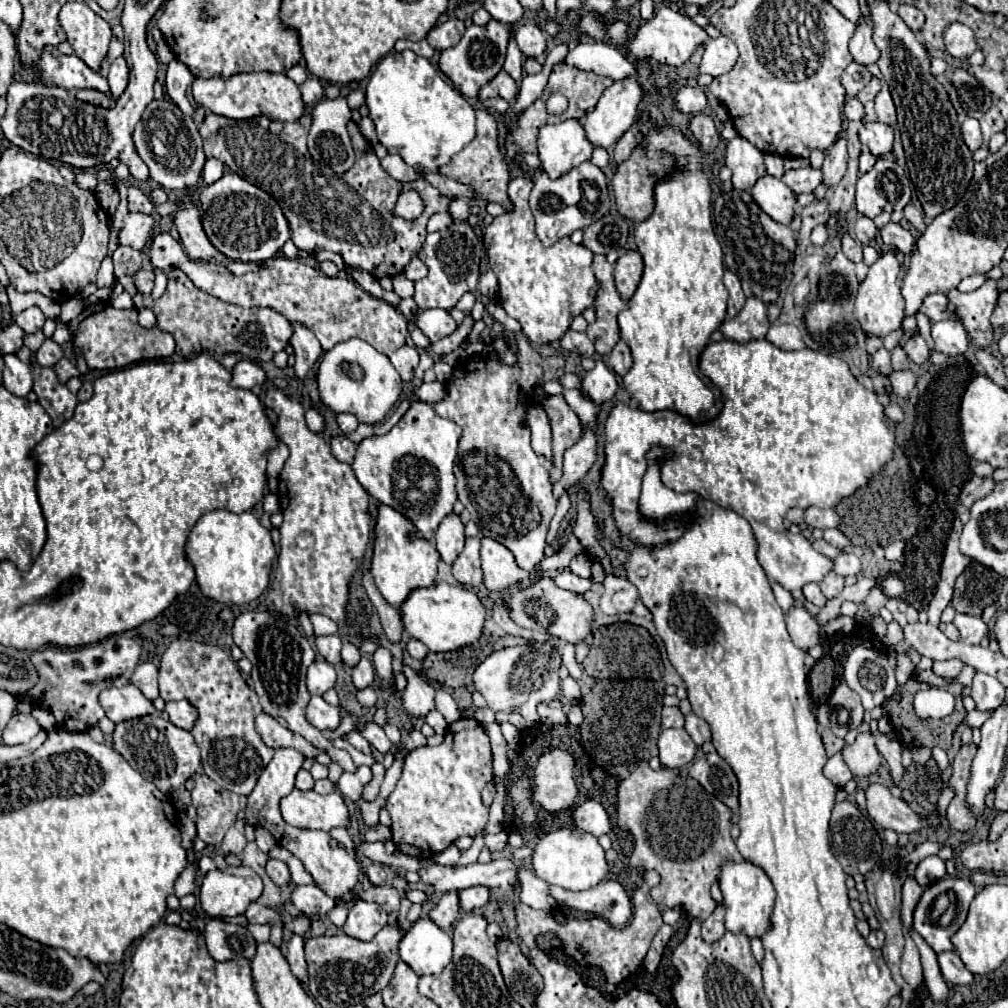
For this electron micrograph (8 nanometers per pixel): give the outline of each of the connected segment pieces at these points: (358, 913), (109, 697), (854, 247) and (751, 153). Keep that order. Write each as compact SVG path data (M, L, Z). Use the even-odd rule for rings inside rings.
M355 901L349 909L349 917L343 925L343 933L361 941L371 941L387 923L389 915L377 905L367 901Z
M135 685L105 689L99 695L99 703L113 723L143 717L155 711L153 703Z
M849 233L843 235L843 253L845 253L853 263L861 263L861 261L863 261L861 243L859 243L857 239L853 239Z
M735 137L729 141L725 151L725 165L733 171L735 189L751 189L759 177L765 175L765 163L761 151L749 141Z

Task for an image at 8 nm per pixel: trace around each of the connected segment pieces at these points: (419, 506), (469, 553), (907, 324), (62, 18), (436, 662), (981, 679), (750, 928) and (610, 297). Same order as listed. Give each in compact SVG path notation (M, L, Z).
M415 401L389 433L373 435L359 443L355 461L351 467L357 475L357 481L363 485L363 489L371 497L375 497L379 503L385 503L385 505L405 513L413 521L415 537L431 539L437 525L441 523L441 519L453 511L453 503L457 501L453 465L455 465L455 457L457 457L459 437L461 437L461 427L457 423L439 417L429 403Z
M469 537L465 541L465 549L453 561L453 577L465 587L477 587L483 583L479 545L481 543L477 537Z
M909 316L904 318L903 323L902 323L902 327L903 329L905 329L905 333L903 334L900 342L899 342L899 346L903 347L903 345L905 344L905 341L907 341L907 339L909 339L909 337L911 337L911 335L913 335L913 333L915 333L917 331L917 321L915 319L914 316Z
M65 3L59 13L59 23L73 47L73 53L87 67L99 71L99 65L109 49L111 27L85 3Z
M481 635L481 639L475 641L473 645L465 645L447 653L429 653L423 661L423 675L427 675L431 681L449 685L453 689L465 687L471 685L473 671L477 669L481 659L489 657L489 653L511 645L525 645L525 643L527 643L525 639L511 637L511 635L505 637Z
M975 673L973 685L971 685L971 697L977 703L977 709L997 709L1005 699L1005 687L985 673Z
M727 861L725 865L721 865L719 883L721 883L721 891L723 891L723 905L727 909L725 927L729 931L743 933L749 939L753 939L753 937L761 937L763 933L767 933L771 929L775 889L773 889L771 879L767 877L767 873L761 867L757 867L749 861L743 861L743 863Z
M605 255L593 257L593 273L599 281L599 289L595 295L595 323L587 327L587 337L593 341L597 355L605 357L619 341L619 325L617 313L627 307L627 303L619 297L615 283L613 283L613 265L605 259Z

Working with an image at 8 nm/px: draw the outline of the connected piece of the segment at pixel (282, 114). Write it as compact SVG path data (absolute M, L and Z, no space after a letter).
M241 73L233 75L229 81L213 77L209 81L193 83L193 99L205 109L233 119L249 119L257 115L267 115L277 121L295 121L305 113L305 103L301 99L299 87L285 73Z

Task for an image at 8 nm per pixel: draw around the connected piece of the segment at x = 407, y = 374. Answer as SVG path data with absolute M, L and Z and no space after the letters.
M403 345L391 355L391 363L395 365L395 369L399 371L403 381L411 381L413 379L413 369L419 363L419 353L417 353L415 347Z

